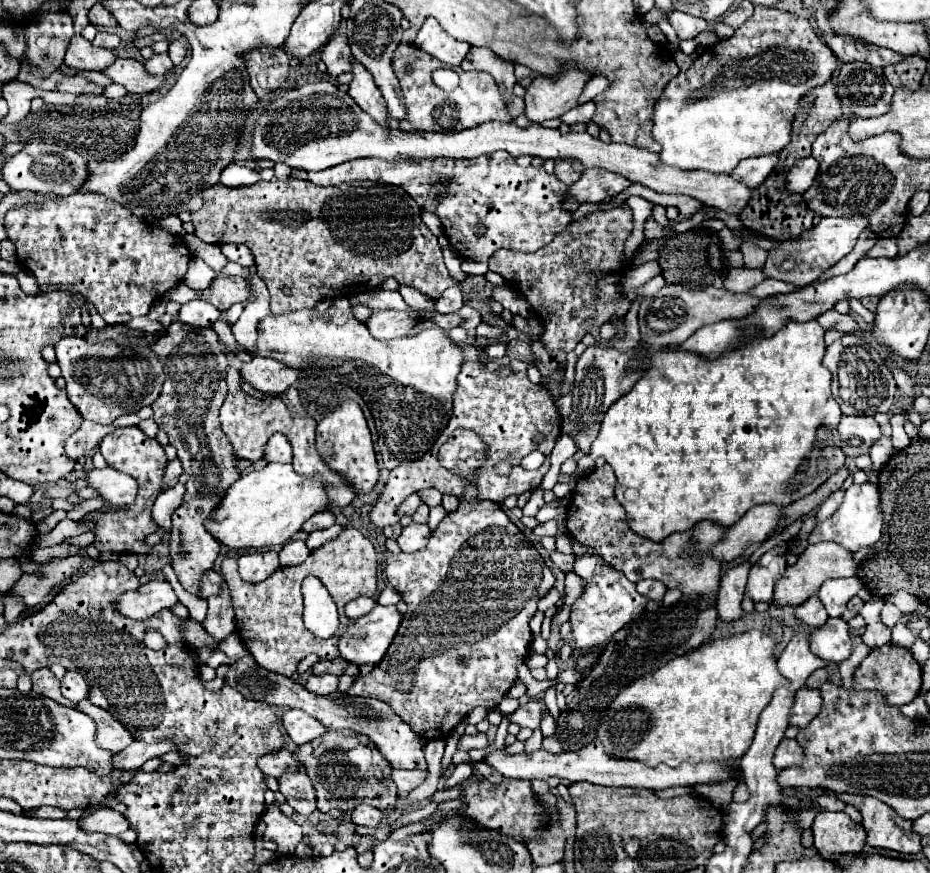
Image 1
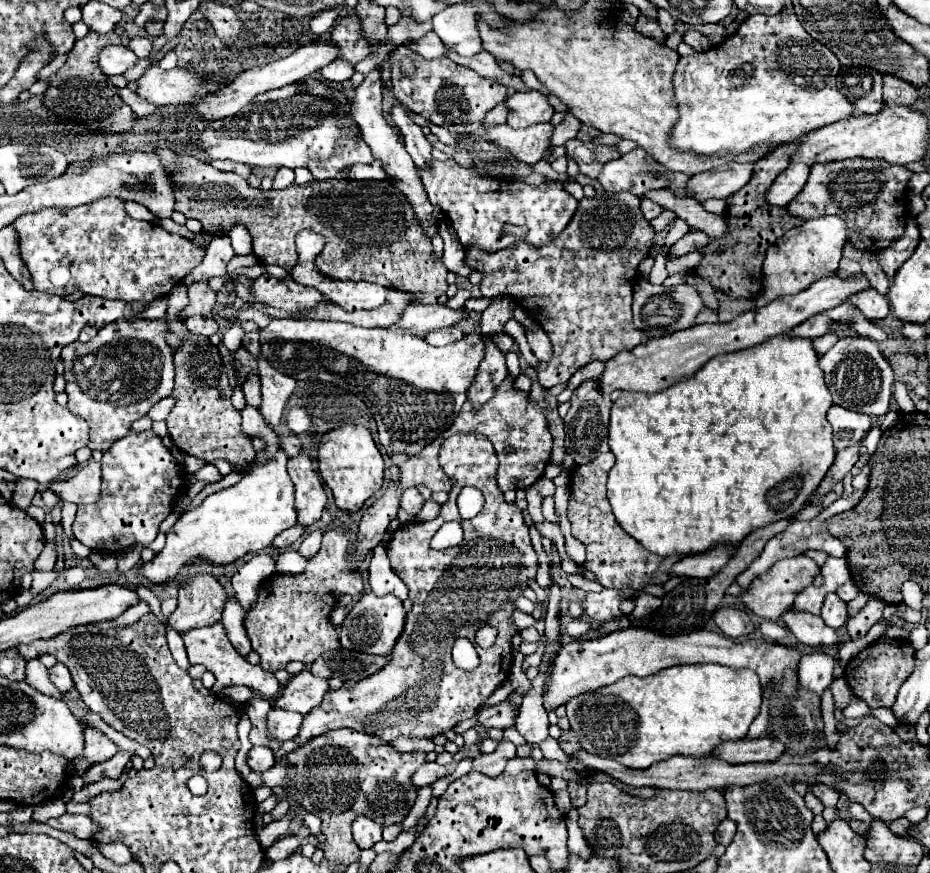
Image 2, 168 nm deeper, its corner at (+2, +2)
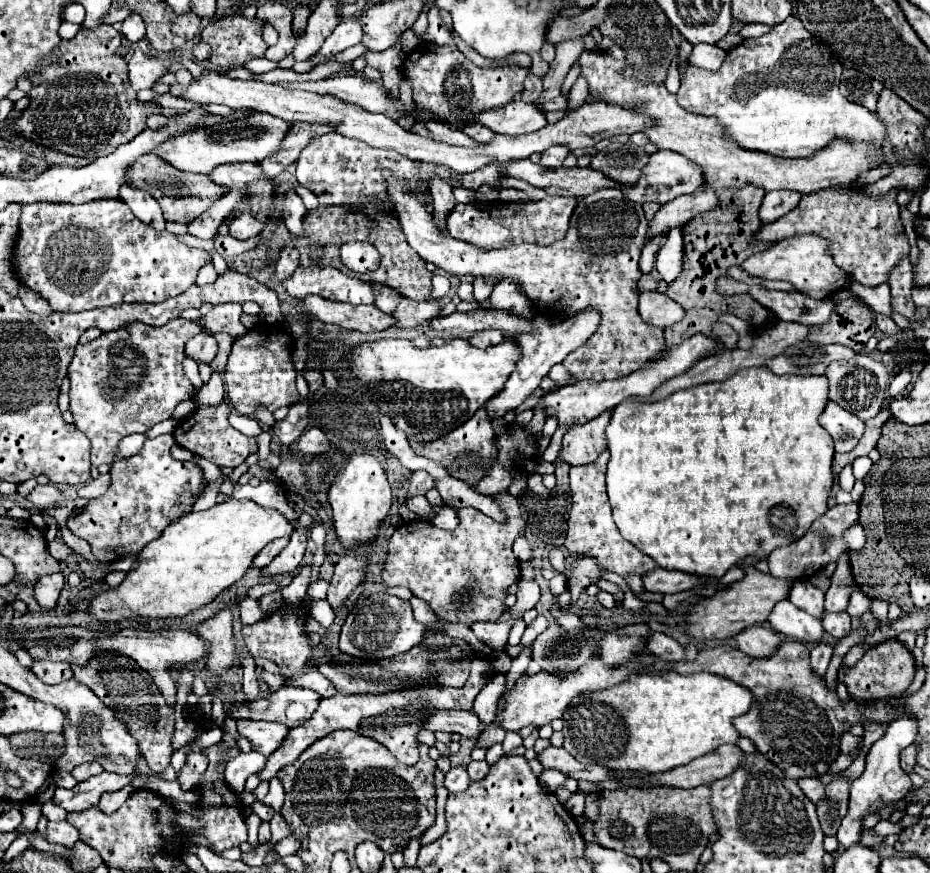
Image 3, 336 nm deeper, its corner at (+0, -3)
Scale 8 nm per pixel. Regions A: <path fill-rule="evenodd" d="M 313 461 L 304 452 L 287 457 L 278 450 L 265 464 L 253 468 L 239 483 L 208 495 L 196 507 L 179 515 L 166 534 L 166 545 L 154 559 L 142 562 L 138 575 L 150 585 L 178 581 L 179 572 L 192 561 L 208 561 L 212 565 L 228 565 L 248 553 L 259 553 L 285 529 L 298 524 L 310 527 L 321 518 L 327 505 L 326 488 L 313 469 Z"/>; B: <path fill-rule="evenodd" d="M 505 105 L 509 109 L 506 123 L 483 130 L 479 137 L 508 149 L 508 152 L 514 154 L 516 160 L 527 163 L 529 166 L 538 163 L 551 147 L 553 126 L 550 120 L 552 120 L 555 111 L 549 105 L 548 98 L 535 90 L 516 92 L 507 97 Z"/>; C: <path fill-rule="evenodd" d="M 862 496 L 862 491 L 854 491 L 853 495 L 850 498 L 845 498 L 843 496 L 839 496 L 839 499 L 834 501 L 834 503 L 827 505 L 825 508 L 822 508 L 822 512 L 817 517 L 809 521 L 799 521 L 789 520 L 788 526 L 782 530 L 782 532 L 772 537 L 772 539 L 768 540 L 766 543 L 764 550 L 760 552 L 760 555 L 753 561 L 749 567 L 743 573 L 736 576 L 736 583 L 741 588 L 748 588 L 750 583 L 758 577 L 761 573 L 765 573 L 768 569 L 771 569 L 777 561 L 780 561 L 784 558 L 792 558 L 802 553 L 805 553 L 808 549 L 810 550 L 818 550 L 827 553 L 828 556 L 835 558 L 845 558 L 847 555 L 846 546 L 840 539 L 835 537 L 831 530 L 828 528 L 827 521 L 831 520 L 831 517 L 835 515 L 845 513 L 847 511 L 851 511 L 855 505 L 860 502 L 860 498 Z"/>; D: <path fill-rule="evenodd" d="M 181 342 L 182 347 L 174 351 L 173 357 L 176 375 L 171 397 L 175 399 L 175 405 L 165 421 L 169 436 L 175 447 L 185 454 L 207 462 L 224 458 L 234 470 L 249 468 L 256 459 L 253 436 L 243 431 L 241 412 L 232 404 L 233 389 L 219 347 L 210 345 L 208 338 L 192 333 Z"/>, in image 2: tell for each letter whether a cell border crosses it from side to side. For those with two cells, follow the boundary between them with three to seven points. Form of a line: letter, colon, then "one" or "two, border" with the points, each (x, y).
A: two, border (289, 458), (287, 460), (287, 469), (294, 488), (293, 507), (297, 523)
B: two, border (506, 122), (511, 128), (549, 122)
C: one
D: one

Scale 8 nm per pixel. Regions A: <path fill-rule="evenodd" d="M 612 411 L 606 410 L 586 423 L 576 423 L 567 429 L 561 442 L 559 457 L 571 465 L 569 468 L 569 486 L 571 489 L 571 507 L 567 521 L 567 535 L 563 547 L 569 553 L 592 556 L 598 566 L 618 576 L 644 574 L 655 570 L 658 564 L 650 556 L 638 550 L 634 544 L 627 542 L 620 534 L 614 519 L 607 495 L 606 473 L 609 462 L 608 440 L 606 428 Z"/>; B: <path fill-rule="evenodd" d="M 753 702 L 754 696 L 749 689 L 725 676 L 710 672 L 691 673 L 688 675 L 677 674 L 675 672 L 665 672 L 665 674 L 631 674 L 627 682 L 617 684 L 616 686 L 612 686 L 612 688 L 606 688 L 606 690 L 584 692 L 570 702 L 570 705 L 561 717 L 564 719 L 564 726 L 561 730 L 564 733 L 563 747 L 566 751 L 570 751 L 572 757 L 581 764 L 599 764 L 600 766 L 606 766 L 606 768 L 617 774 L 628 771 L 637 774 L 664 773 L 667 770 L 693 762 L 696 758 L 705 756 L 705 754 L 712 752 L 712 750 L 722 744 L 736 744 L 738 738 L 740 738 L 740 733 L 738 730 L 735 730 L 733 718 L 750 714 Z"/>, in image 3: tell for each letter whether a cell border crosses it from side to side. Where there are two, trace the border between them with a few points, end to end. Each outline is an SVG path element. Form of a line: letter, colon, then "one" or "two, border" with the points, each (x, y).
A: two, border (606, 451), (603, 451), (596, 459), (589, 463), (571, 466)
B: one

